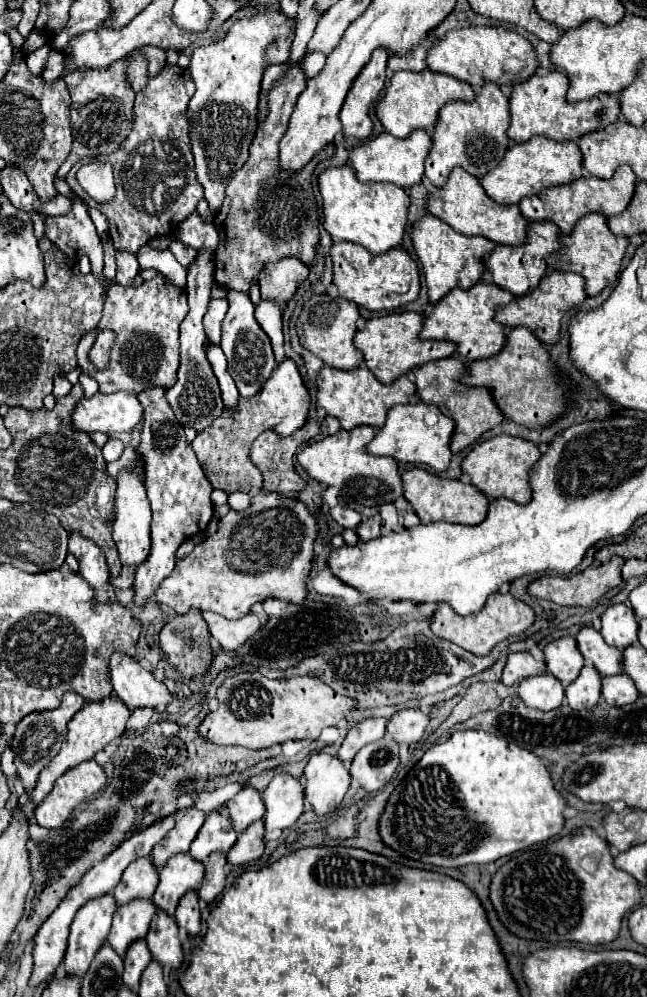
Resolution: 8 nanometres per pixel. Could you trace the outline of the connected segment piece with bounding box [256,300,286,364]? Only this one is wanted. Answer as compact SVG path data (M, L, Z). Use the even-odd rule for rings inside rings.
M262 300L256 306L256 320L258 320L260 328L270 336L276 362L280 364L280 360L286 358L284 356L284 334L282 334L282 310L280 310L280 306L272 300Z

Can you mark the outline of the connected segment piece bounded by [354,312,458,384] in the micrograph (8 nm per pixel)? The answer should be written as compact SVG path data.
M400 312L400 314L388 314L380 318L372 318L366 322L362 330L356 332L354 344L358 350L362 350L366 366L372 368L374 376L382 384L392 384L398 376L410 374L414 368L436 362L442 358L450 358L458 346L452 342L442 340L422 340L420 332L424 328L424 316L418 312Z

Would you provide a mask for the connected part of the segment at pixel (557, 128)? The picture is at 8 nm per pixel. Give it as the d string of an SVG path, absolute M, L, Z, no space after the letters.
M552 70L546 76L536 76L534 74L524 84L514 86L512 88L512 96L510 96L512 122L510 122L510 128L508 128L508 136L514 142L526 142L532 136L548 136L548 138L556 138L556 140L578 140L580 136L590 134L590 132L598 132L602 128L614 124L620 118L620 100L618 100L616 94L596 94L590 100L582 100L582 102L572 104L566 98L568 88L570 88L570 80L568 80L568 74L562 72L562 70Z

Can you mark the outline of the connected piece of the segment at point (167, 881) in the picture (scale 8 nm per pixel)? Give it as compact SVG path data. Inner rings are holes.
M190 854L168 860L168 864L160 870L160 882L152 896L156 908L166 912L168 916L174 916L180 898L186 892L196 890L200 886L202 876L204 876L204 864L192 860Z

